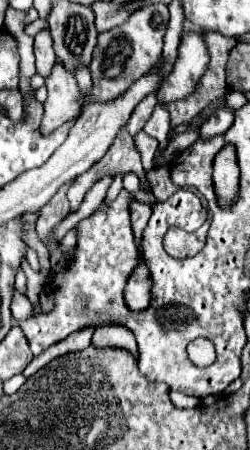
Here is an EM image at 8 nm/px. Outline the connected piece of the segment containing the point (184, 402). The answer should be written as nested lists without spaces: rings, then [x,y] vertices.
[[[170,392],[169,396],[173,404],[179,409],[195,408],[201,404],[200,399],[188,396],[182,392]]]

